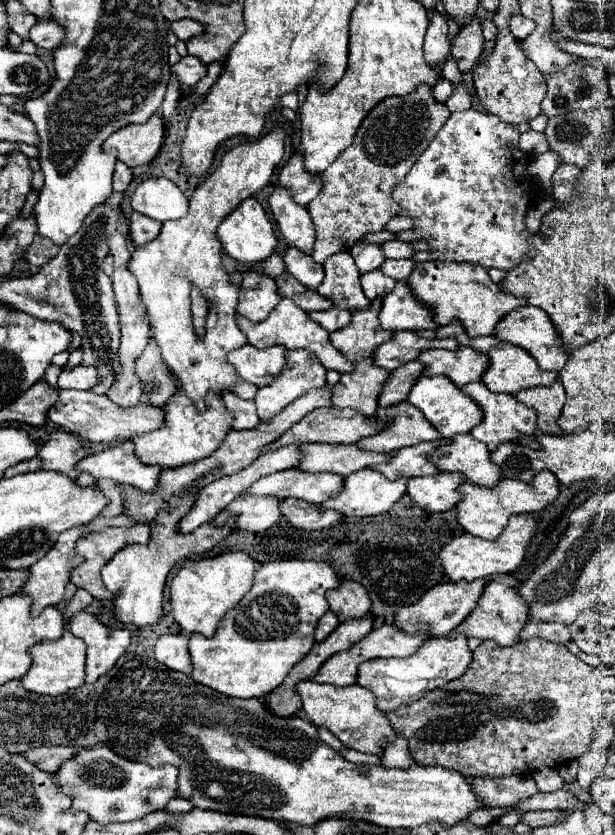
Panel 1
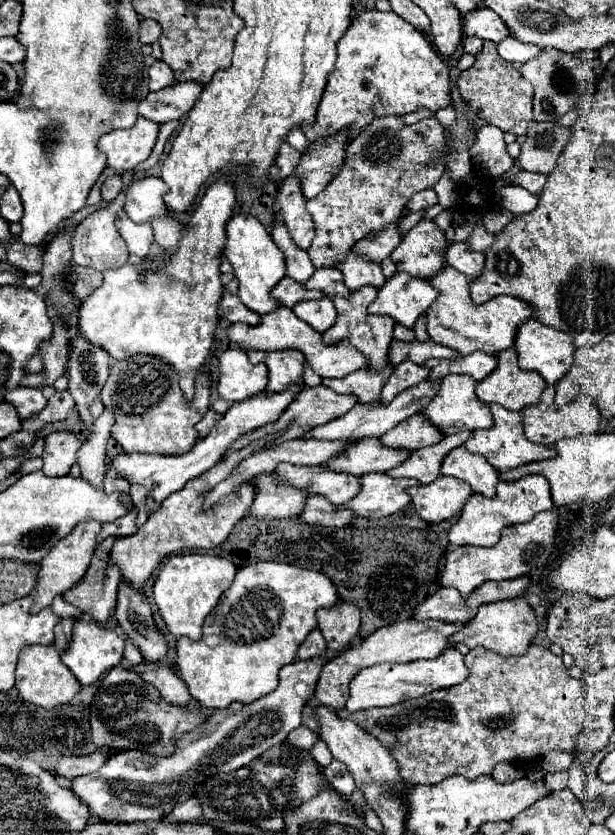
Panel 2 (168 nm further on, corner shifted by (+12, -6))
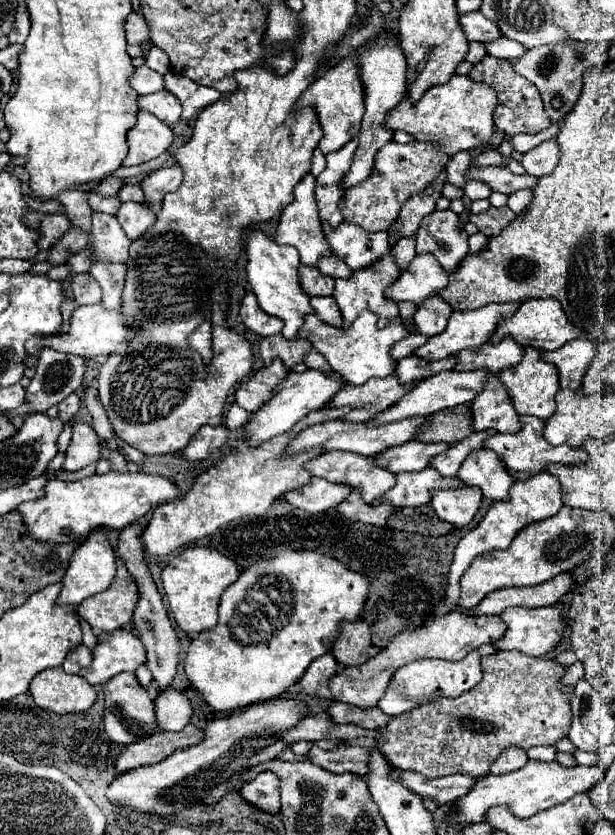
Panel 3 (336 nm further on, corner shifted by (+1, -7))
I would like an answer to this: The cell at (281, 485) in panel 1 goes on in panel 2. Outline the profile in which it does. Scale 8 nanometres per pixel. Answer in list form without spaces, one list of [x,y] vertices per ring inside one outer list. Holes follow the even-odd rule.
[[[280,463],[276,473],[290,485],[308,489],[314,495],[324,495],[334,505],[348,503],[360,491],[360,477],[332,471],[324,465],[292,465]]]

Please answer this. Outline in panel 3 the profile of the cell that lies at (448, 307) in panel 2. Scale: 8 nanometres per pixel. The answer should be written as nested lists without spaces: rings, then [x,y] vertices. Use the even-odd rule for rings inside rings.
[[[555,298],[527,300],[527,302],[519,304],[517,310],[511,316],[507,316],[507,318],[503,318],[503,322],[499,322],[499,326],[495,328],[495,332],[489,336],[489,342],[491,344],[499,344],[505,336],[513,336],[513,340],[519,346],[523,346],[523,348],[529,346],[529,348],[539,348],[539,350],[557,350],[559,346],[563,346],[569,340],[583,338],[583,334],[579,332],[579,328],[575,328],[567,320],[561,304]]]

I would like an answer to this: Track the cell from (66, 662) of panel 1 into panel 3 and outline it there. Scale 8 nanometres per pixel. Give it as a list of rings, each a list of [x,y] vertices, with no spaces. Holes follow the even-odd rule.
[[[61,666],[35,674],[29,692],[39,708],[57,714],[85,712],[93,706],[97,696],[97,688],[93,688],[83,676],[67,674]]]

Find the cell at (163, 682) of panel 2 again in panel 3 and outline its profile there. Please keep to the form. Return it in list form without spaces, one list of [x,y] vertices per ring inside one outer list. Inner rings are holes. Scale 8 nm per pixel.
[[[167,688],[163,690],[163,694],[157,692],[155,706],[157,706],[159,726],[161,730],[167,730],[167,732],[183,730],[193,716],[193,706],[191,706],[189,696],[175,688]]]

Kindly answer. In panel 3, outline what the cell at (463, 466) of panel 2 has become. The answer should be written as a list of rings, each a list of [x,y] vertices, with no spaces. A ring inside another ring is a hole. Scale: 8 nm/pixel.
[[[473,450],[459,468],[459,480],[467,486],[477,486],[491,500],[507,500],[513,478],[493,450]]]

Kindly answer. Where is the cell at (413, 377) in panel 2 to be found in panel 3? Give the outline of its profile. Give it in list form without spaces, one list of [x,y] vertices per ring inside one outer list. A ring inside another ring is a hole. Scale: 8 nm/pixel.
[[[407,356],[407,358],[399,360],[399,364],[395,368],[395,376],[399,378],[401,384],[413,384],[417,380],[435,376],[439,372],[453,370],[453,366],[455,366],[455,358],[443,358],[437,362],[423,362],[419,356]]]

